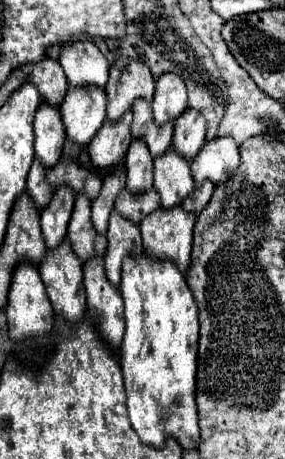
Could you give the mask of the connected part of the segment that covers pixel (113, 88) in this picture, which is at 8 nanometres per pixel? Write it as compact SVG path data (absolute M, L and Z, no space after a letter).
M118 58L110 68L110 78L106 84L106 110L108 120L118 122L126 112L130 112L136 100L152 102L154 78L146 66L132 58Z

